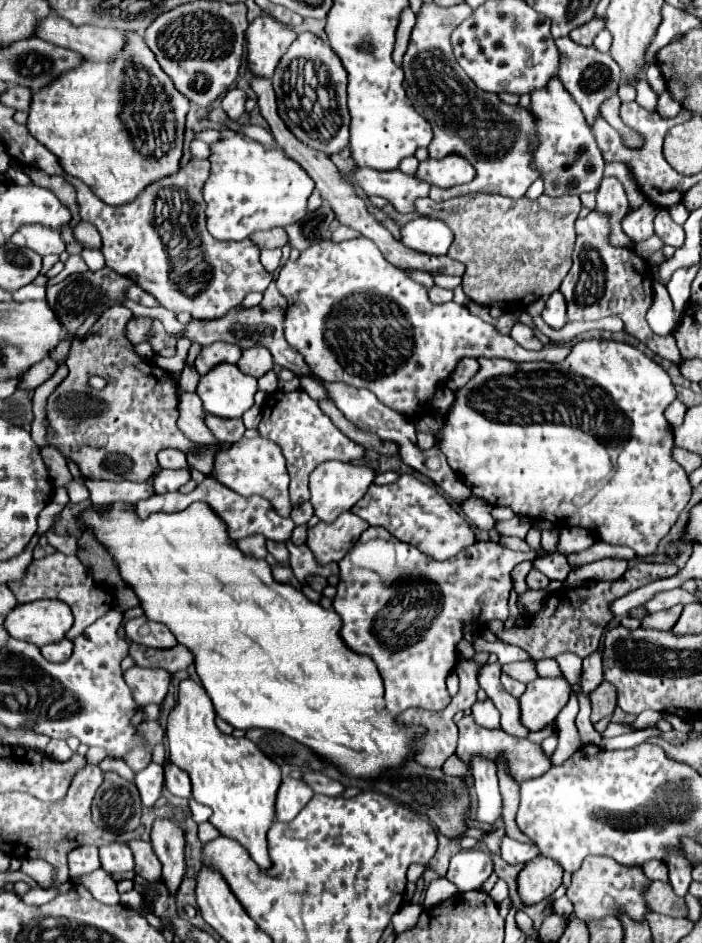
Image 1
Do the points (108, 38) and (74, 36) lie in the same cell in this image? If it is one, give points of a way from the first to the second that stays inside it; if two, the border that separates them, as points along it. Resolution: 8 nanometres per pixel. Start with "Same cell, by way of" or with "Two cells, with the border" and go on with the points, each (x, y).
Same cell, by way of (91, 39)

